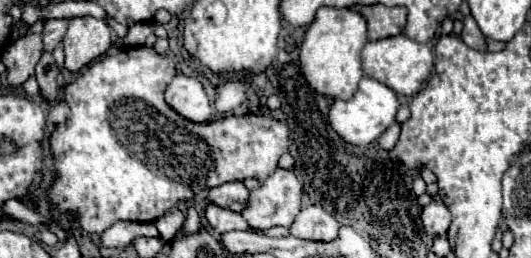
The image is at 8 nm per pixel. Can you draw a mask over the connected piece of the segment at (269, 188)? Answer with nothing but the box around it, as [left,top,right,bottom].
[242,169,302,229]

